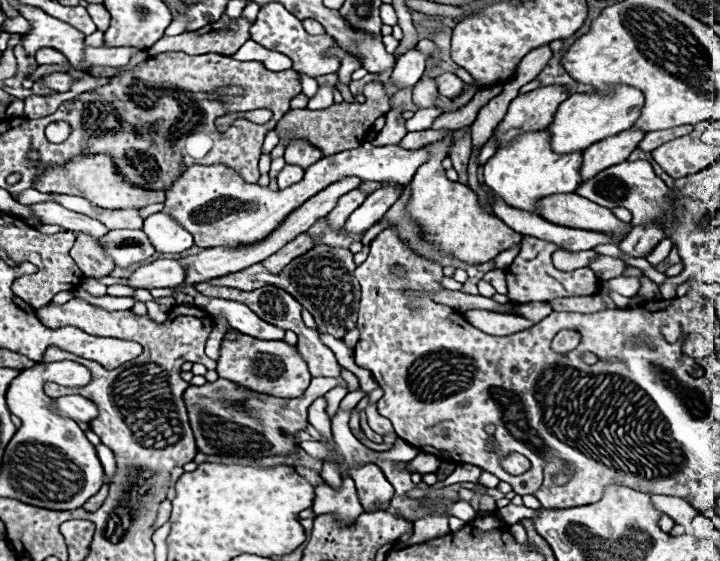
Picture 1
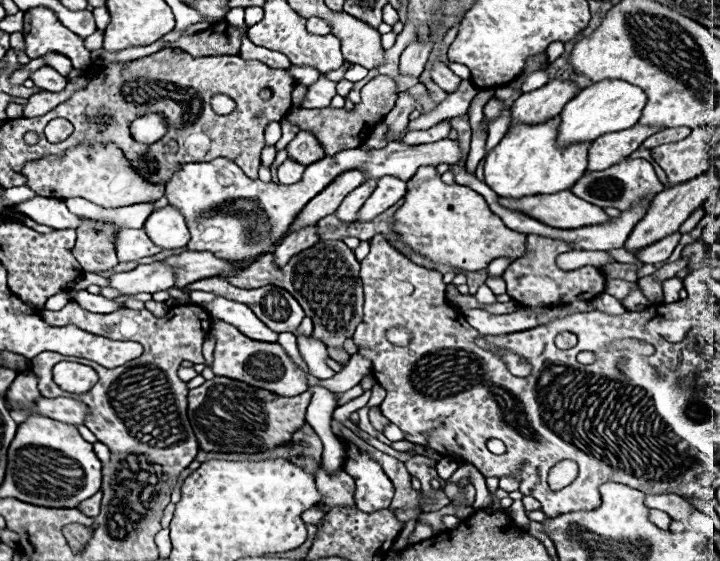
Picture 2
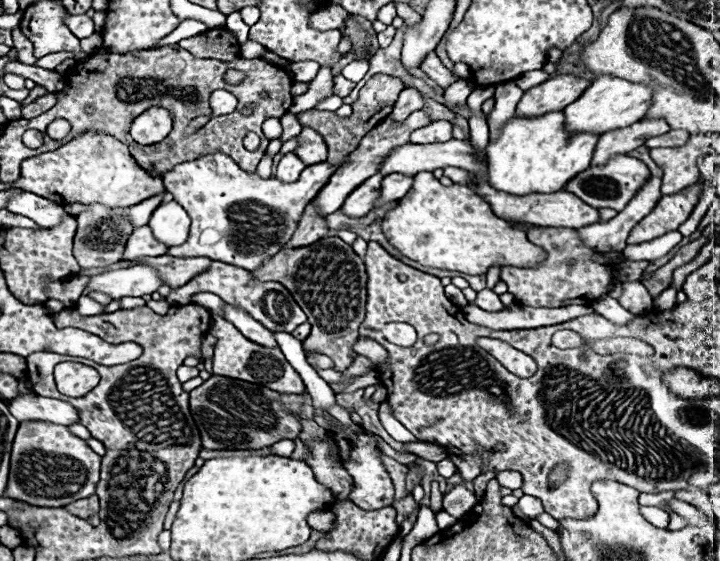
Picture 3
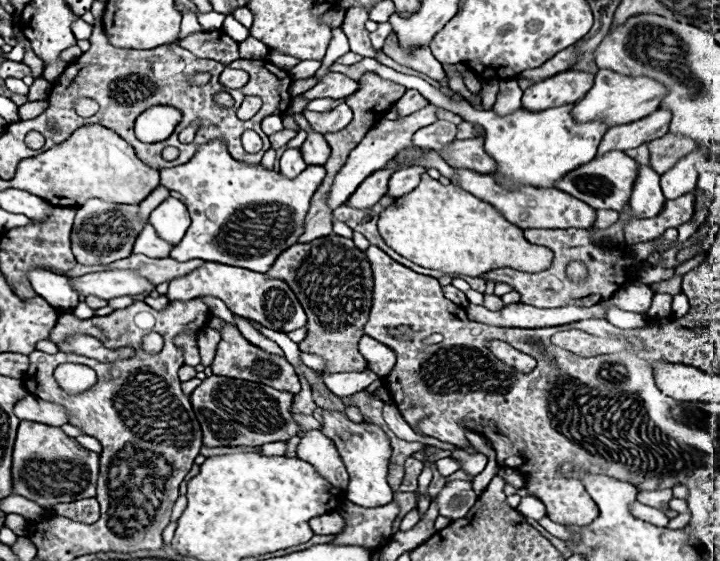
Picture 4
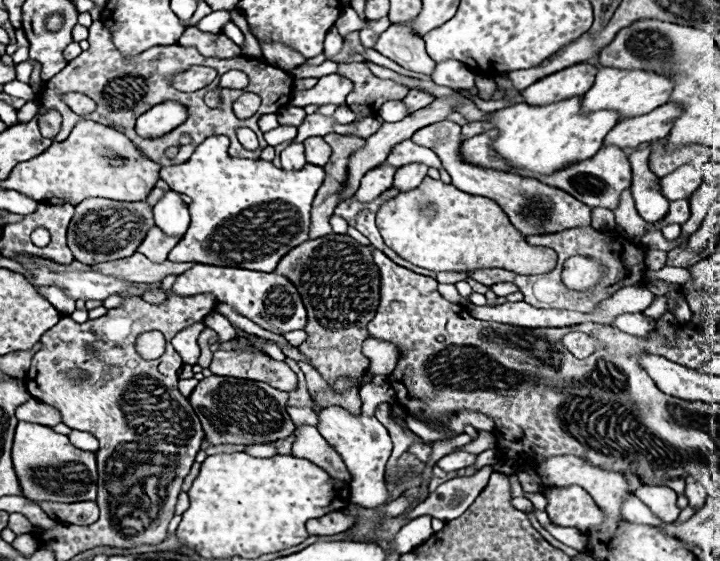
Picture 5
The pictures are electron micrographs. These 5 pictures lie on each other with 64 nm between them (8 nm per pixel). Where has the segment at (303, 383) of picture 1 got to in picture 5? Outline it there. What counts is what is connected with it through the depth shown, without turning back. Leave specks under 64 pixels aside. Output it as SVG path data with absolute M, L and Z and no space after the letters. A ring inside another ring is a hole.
M254 348L216 350L210 370L216 376L266 382L282 392L292 392L298 386L296 374L288 368L286 362L276 362L274 358L268 358Z

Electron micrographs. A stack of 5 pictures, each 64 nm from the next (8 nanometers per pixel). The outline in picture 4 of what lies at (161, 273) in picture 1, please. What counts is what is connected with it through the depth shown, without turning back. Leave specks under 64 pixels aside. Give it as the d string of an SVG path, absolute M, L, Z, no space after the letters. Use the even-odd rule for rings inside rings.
M104 270L70 280L74 280L74 288L80 296L98 296L104 300L112 300L118 296L146 296L156 288L134 270Z

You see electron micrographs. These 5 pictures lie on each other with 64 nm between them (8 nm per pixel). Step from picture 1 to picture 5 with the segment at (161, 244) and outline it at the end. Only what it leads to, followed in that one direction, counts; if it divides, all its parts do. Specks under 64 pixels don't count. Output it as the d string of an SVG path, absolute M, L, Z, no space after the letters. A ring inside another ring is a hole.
M170 190L154 208L154 222L156 226L168 234L168 236L184 236L184 232L190 226L190 214L188 214L188 204L180 198L178 192Z

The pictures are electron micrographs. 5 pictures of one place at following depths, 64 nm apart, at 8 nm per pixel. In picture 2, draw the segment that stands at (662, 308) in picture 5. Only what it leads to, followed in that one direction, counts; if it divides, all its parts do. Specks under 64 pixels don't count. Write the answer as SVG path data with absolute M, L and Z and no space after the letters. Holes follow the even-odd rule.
M670 278L662 282L662 290L664 290L664 304L676 302L678 300L678 292L682 290L682 278Z

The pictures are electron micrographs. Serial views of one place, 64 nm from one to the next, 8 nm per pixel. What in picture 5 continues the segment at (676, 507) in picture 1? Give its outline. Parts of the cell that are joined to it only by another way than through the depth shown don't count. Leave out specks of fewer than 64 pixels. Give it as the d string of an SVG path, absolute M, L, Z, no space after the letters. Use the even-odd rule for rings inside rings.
M640 486L634 492L664 522L674 522L680 514L676 508L676 492L666 486Z

